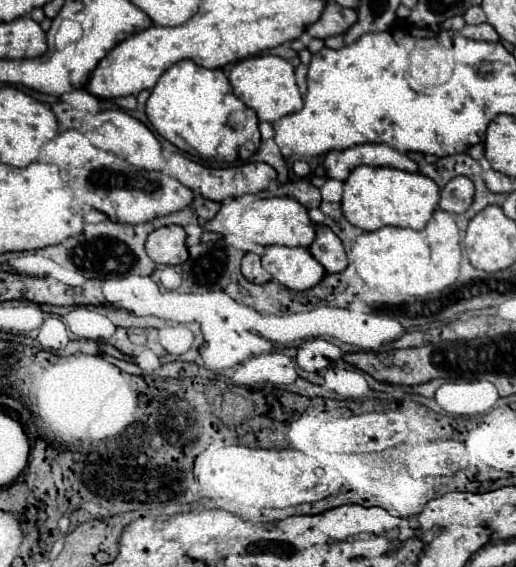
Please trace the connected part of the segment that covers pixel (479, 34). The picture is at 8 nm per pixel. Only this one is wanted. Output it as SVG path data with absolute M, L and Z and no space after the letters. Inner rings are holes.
M479 24L479 26L465 26L461 30L463 36L473 38L473 40L483 40L483 42L499 42L499 34L491 24Z

